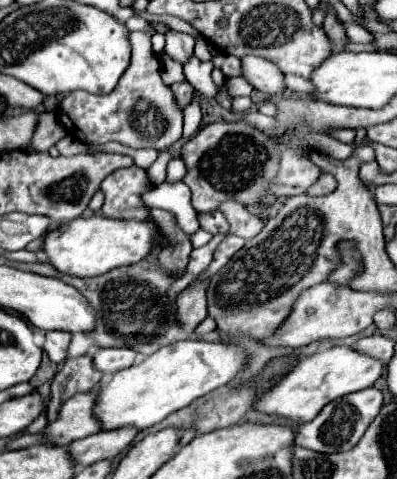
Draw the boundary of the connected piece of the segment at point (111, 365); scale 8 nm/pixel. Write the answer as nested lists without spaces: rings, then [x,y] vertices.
[[[100,348],[94,354],[94,366],[104,374],[114,374],[116,370],[132,366],[134,358],[136,352],[128,348]]]

